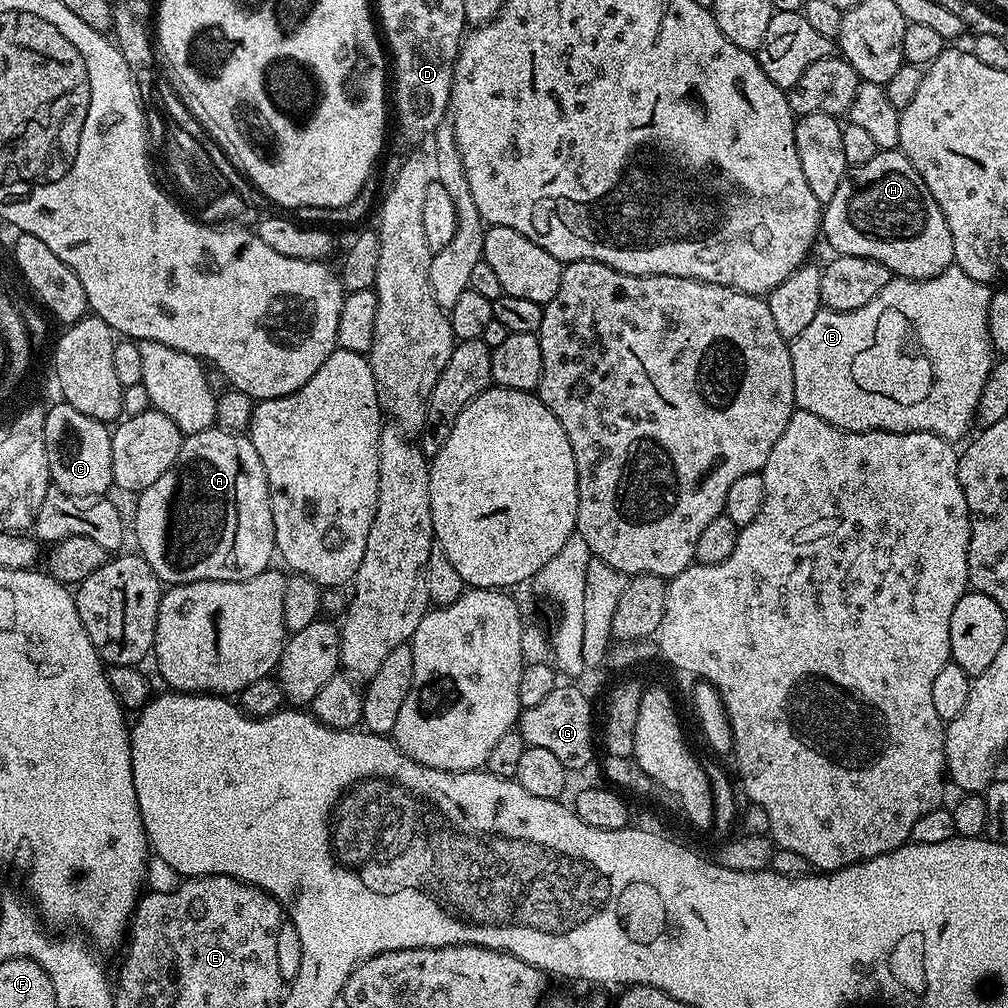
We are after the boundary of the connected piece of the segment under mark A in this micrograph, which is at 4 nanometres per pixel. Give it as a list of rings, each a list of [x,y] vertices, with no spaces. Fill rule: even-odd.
[[[213,426],[202,430],[193,436],[185,436],[184,445],[180,448],[178,458],[154,486],[139,493],[137,502],[137,512],[134,517],[136,524],[136,544],[139,555],[144,557],[145,562],[154,570],[154,574],[165,585],[189,584],[199,580],[249,580],[258,574],[269,571],[268,564],[274,560],[276,552],[276,535],[274,534],[274,522],[272,521],[272,507],[270,506],[270,494],[268,493],[268,483],[266,482],[266,470],[262,470],[262,458],[258,458],[258,450],[254,450],[252,441],[247,435],[238,432],[226,432],[220,427]]]

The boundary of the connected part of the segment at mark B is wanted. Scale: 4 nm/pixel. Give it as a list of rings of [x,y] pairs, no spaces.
[[[953,266],[929,280],[894,278],[878,295],[870,298],[866,306],[858,306],[858,310],[822,310],[816,315],[814,322],[810,322],[810,326],[806,326],[806,330],[802,330],[802,334],[798,334],[790,344],[796,408],[822,418],[822,422],[841,428],[843,432],[929,432],[943,440],[957,442],[956,440],[967,434],[968,427],[974,424],[976,407],[982,398],[982,386],[986,386],[986,378],[994,363],[992,339],[988,333],[988,311],[992,294],[993,289],[989,285],[970,278],[962,269]]]

